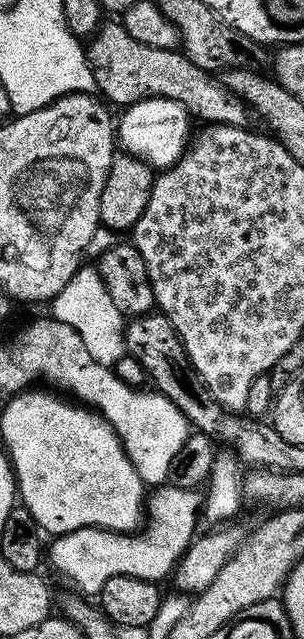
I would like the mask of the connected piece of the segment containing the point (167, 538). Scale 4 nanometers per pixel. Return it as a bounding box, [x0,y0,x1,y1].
[48,484,200,596]

